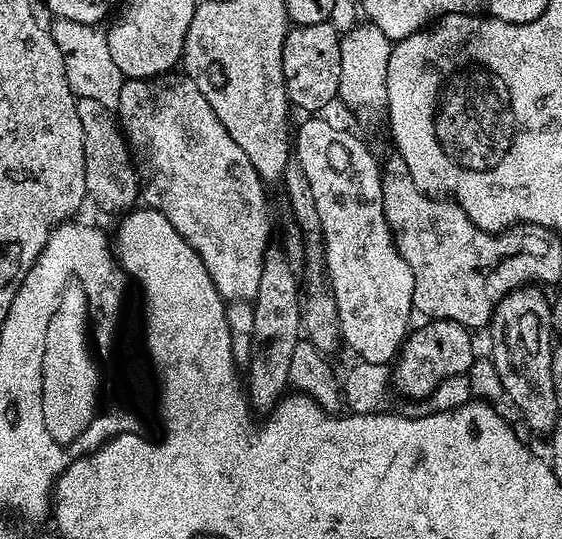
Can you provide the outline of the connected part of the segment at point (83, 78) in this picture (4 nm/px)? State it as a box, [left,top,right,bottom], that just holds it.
[49,18,125,112]

